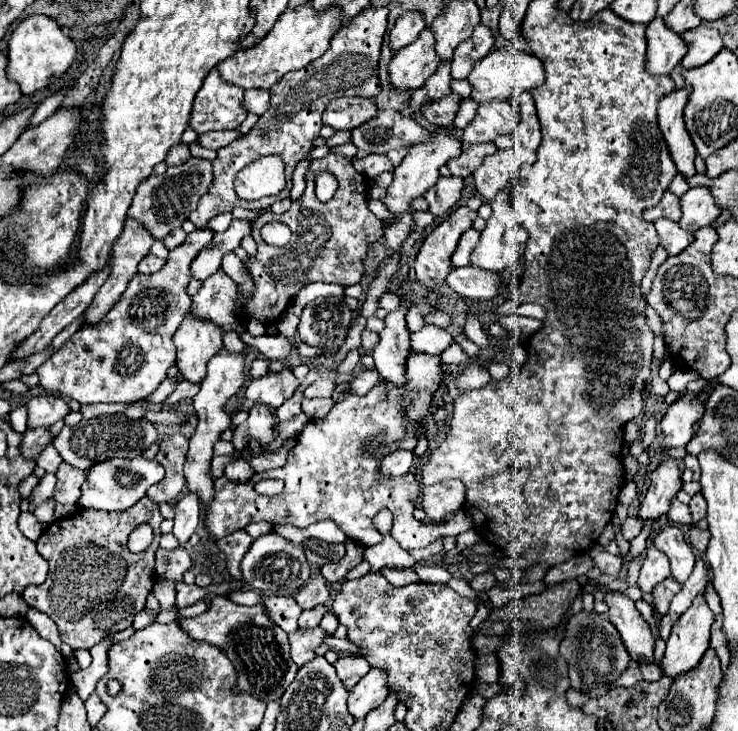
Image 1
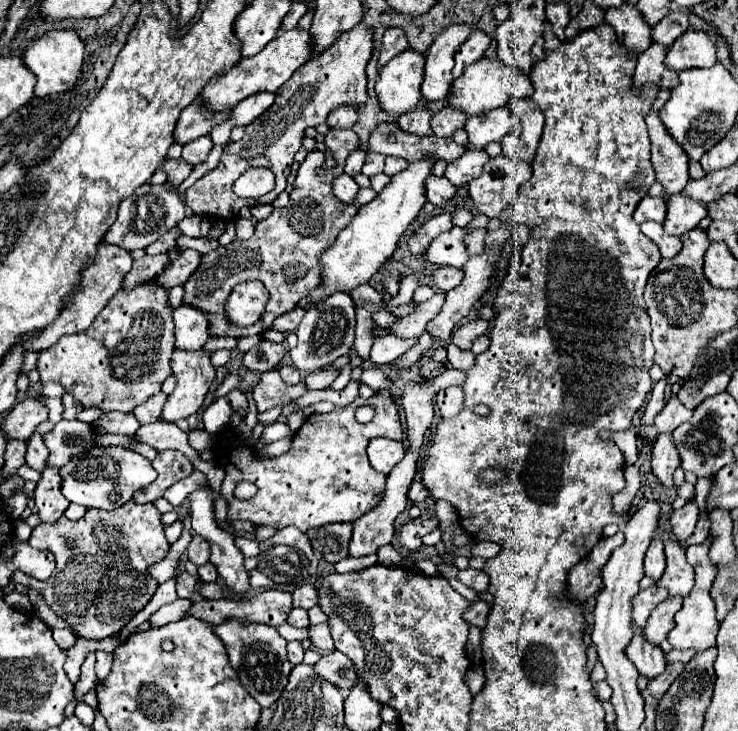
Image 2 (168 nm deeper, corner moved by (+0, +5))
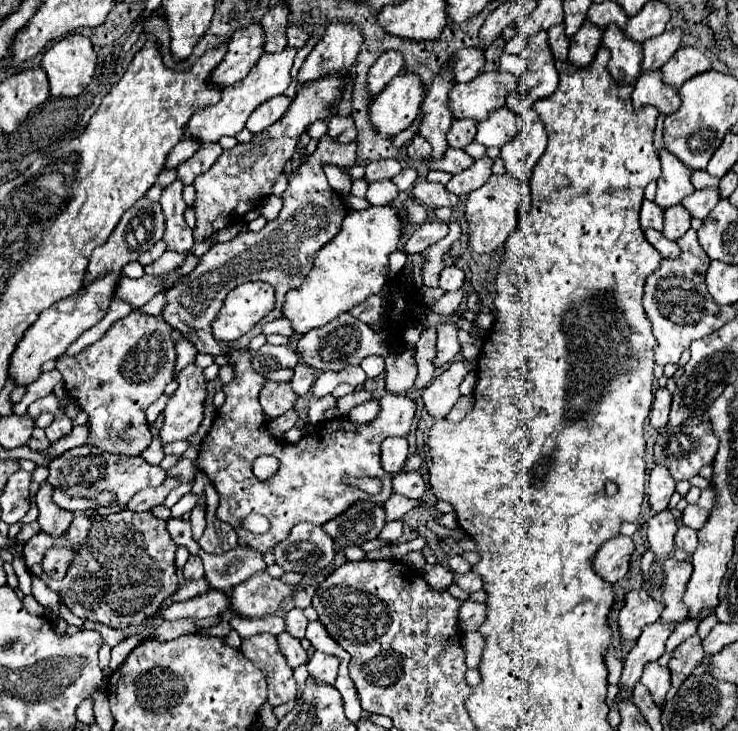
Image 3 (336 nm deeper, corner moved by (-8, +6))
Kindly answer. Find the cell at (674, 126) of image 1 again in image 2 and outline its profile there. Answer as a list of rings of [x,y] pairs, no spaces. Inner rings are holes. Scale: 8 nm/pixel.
[[[654,109],[646,115],[646,125],[652,141],[652,163],[658,171],[658,183],[664,187],[666,195],[680,193],[690,181],[688,155],[682,145],[670,137],[670,131],[664,127]]]

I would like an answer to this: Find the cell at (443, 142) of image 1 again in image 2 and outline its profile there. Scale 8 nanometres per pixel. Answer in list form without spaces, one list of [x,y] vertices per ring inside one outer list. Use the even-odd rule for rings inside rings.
[[[422,159],[410,163],[404,171],[396,173],[392,181],[378,193],[378,197],[366,205],[362,205],[358,215],[350,221],[346,229],[338,233],[336,243],[320,257],[324,279],[310,295],[314,299],[312,305],[318,303],[318,299],[326,299],[328,295],[336,291],[348,293],[350,289],[366,283],[372,279],[372,275],[388,261],[396,249],[398,239],[404,235],[408,225],[416,219],[420,209],[426,203],[426,187],[424,181],[432,173],[436,159]]]

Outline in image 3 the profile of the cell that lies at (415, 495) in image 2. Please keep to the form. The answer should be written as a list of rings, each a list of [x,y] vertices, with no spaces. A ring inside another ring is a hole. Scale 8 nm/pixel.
[[[398,472],[392,478],[392,492],[398,492],[406,498],[422,498],[426,486],[420,472]]]

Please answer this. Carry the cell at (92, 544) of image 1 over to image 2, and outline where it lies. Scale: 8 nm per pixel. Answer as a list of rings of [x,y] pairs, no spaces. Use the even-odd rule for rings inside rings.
[[[128,501],[112,511],[88,509],[78,521],[60,517],[56,523],[40,523],[34,527],[28,543],[36,549],[52,551],[56,569],[46,581],[14,573],[12,583],[24,583],[36,589],[50,609],[72,627],[78,639],[100,641],[112,637],[144,609],[158,587],[146,573],[146,567],[162,561],[170,549],[160,515],[154,503]],[[70,543],[74,547],[70,547]]]

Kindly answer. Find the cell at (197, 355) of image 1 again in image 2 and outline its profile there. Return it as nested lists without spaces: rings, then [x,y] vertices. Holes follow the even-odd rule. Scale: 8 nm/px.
[[[204,347],[196,351],[174,349],[172,371],[178,385],[162,409],[162,419],[168,423],[186,419],[202,407],[204,397],[214,381],[216,367],[212,365],[210,353]]]

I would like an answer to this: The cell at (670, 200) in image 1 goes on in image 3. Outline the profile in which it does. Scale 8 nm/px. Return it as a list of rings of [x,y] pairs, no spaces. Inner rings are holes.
[[[644,200],[642,210],[640,210],[640,228],[642,230],[646,230],[646,228],[660,230],[662,228],[662,214],[664,214],[662,208],[654,206],[650,200]]]

